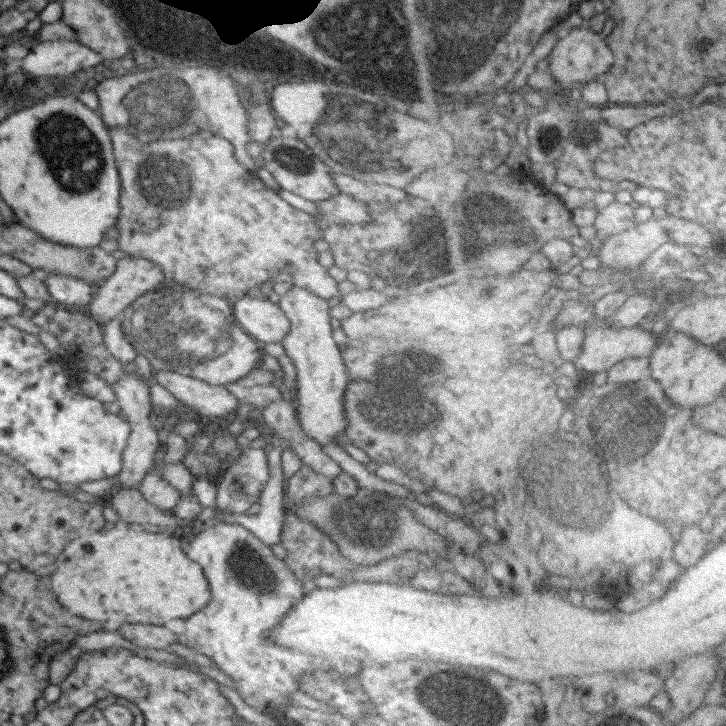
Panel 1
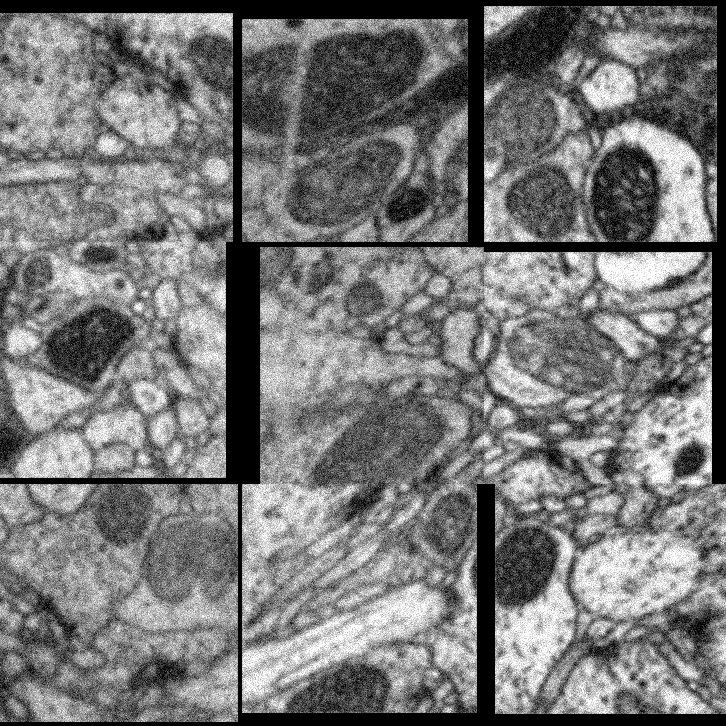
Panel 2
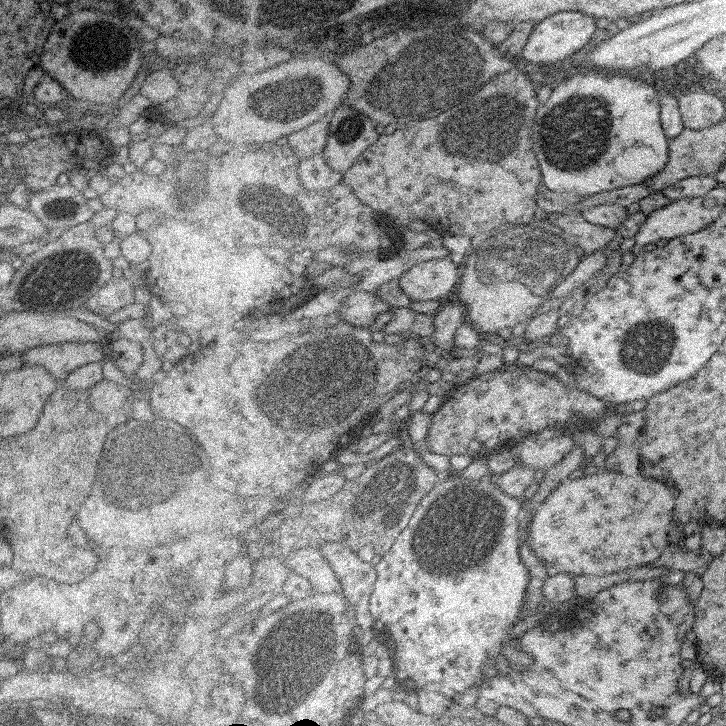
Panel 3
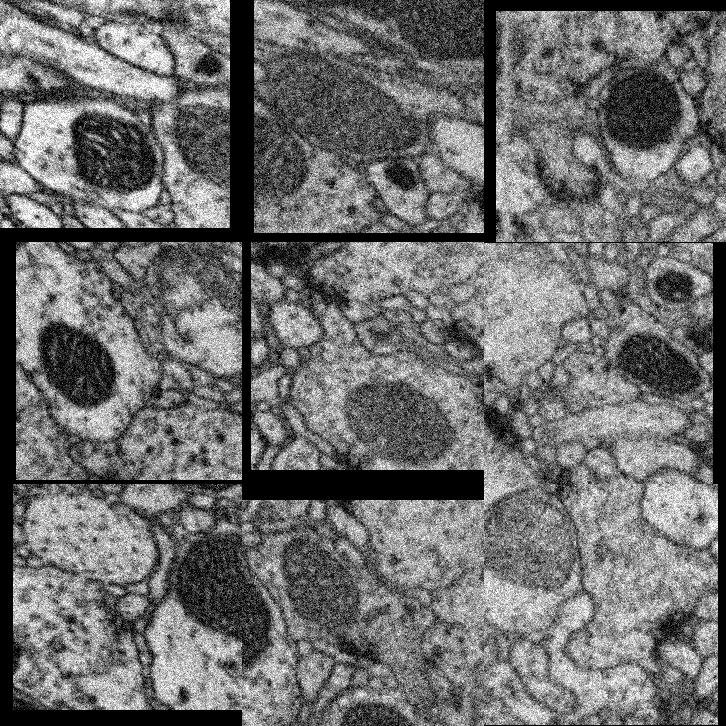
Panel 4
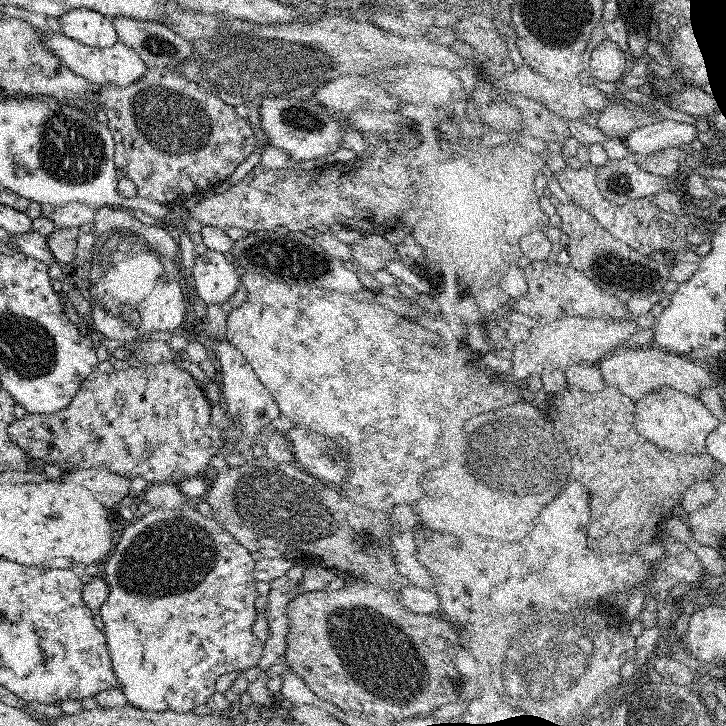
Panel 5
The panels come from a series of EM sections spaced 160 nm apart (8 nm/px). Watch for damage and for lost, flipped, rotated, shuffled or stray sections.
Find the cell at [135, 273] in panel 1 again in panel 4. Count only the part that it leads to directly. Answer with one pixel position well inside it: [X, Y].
[134, 259]

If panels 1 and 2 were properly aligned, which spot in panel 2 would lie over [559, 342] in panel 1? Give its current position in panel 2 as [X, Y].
[177, 412]

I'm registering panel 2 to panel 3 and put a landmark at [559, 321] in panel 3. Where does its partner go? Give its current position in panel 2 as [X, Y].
[602, 413]

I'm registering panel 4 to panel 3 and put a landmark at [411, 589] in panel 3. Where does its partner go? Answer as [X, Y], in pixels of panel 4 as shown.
[267, 675]

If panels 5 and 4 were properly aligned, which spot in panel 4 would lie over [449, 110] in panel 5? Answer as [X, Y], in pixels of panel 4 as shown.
[527, 215]

